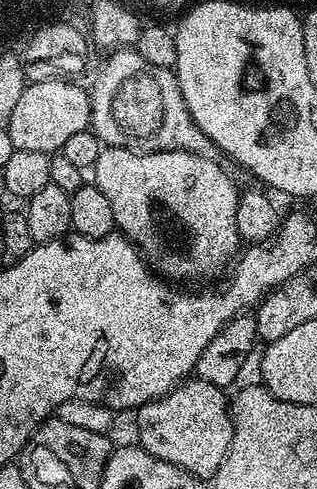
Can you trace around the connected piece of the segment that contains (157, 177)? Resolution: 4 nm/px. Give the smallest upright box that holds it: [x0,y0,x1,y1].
[91,147,242,286]

